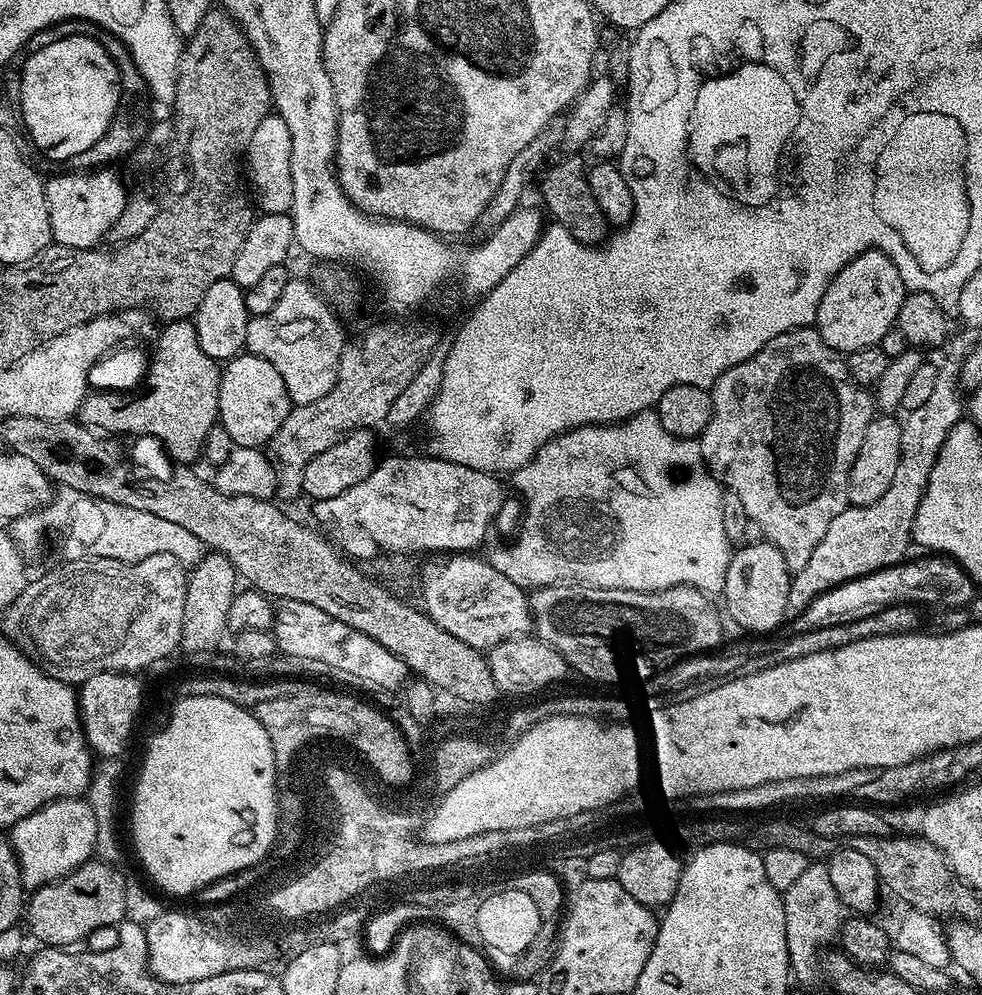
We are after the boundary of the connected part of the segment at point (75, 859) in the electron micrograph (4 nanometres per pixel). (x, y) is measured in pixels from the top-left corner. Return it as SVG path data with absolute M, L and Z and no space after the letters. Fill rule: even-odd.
M87 799L55 800L22 818L10 829L10 843L20 864L20 880L25 889L35 890L68 876L78 866L93 859L98 826Z

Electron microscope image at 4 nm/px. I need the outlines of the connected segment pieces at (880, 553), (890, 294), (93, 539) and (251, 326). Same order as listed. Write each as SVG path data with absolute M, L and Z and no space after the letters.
M948 360L945 364L941 363L939 369L938 382L930 393L930 399L923 406L918 406L918 410L903 417L898 471L890 481L886 494L882 494L878 502L870 502L870 506L850 506L842 510L842 514L838 514L838 518L830 522L826 535L822 542L818 542L814 555L806 561L806 566L802 566L802 570L793 575L790 594L786 597L789 621L796 620L822 593L897 565L907 557L904 555L908 552L908 544L913 543L912 523L926 490L930 470L938 458L938 450L942 448L942 442L946 442L946 434L966 412L966 400L958 379L960 364Z
M875 250L863 252L825 286L814 327L826 346L838 353L862 350L871 344L879 344L893 328L905 295L902 274L898 274L898 266L894 266L892 259Z
M67 489L63 494L64 504L52 502L46 510L11 521L10 533L22 553L38 551L44 535L51 528L60 528L65 524L69 532L68 540L72 543L71 555L76 558L106 558L132 564L135 560L150 558L150 554L174 554L183 565L191 566L205 555L204 543L177 523L168 522L143 510L99 500L98 497L87 496L78 490Z
M290 278L277 304L268 313L249 319L244 347L282 374L293 405L316 402L330 392L338 378L338 362L346 343L339 319L336 309L324 299L315 283Z

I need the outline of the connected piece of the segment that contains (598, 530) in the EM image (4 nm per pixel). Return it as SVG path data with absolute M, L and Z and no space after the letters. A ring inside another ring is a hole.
M649 410L647 412L640 412L637 416L631 416L629 420L625 420L618 424L583 424L580 428L571 428L569 432L564 432L561 436L556 436L552 440L548 440L540 449L534 454L534 458L524 466L522 466L514 474L516 480L516 492L524 499L524 521L520 524L520 533L516 536L516 541L513 544L504 544L501 548L496 548L490 555L490 562L502 574L506 574L515 584L521 586L547 586L550 584L563 584L565 582L579 582L582 584L589 584L595 588L605 588L606 590L638 590L639 592L661 592L667 588L679 588L681 586L691 586L696 589L697 593L704 594L704 592L719 593L724 587L724 579L726 578L726 570L728 564L732 560L732 553L734 551L733 545L726 538L726 530L722 527L722 506L724 505L724 492L720 484L715 478L708 473L708 469L704 467L704 459L700 457L700 445L696 440L683 440L677 436L671 436L664 427L662 422L656 417L655 411Z

